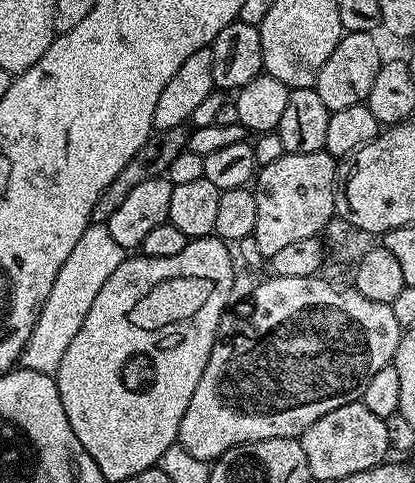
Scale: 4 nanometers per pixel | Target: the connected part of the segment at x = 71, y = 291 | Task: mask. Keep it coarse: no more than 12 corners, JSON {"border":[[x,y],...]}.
{"border":[[90,223],[19,355],[54,374],[125,249]]}

